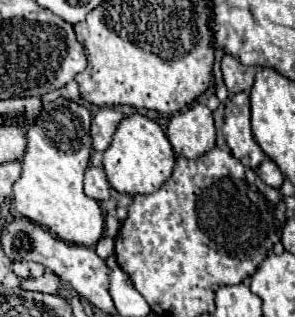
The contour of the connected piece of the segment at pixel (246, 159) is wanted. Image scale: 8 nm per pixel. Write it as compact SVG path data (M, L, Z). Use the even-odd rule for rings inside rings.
M236 93L226 101L222 131L232 155L242 165L256 171L264 161L264 151L256 143L250 129L250 99L246 93Z

